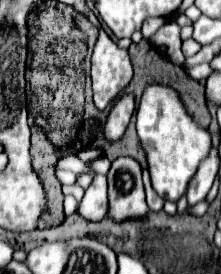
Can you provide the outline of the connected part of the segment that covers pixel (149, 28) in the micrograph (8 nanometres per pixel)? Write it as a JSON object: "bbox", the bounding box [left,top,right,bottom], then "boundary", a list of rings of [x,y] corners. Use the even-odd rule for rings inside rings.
{"bbox":[142,18,166,38],"boundary":[[[148,18],[148,20],[144,20],[144,24],[142,24],[142,36],[150,38],[164,22],[166,22],[164,18]]]}

